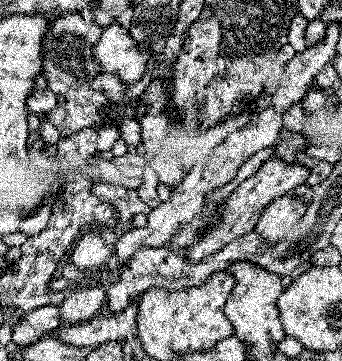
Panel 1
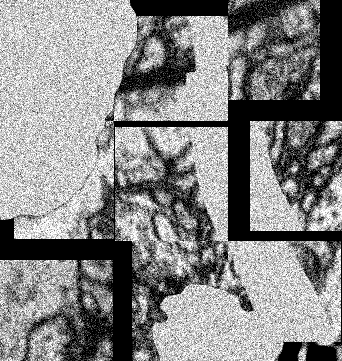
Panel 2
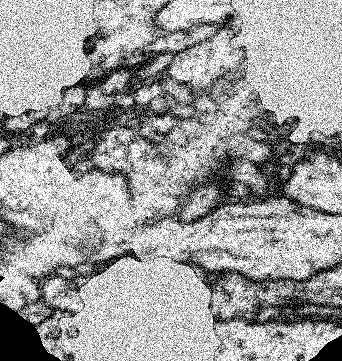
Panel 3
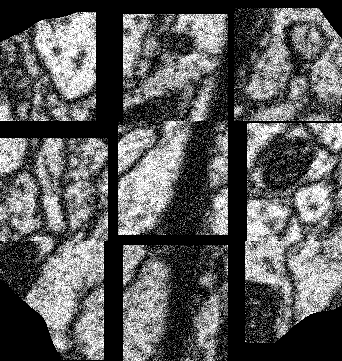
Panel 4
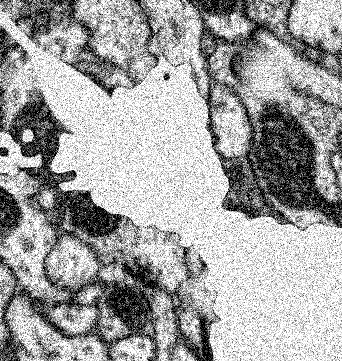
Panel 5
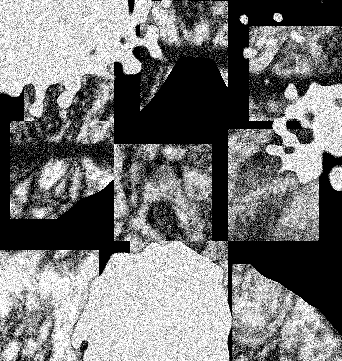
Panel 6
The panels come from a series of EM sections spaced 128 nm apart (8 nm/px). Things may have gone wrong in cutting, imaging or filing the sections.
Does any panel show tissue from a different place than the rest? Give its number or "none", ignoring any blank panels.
1

